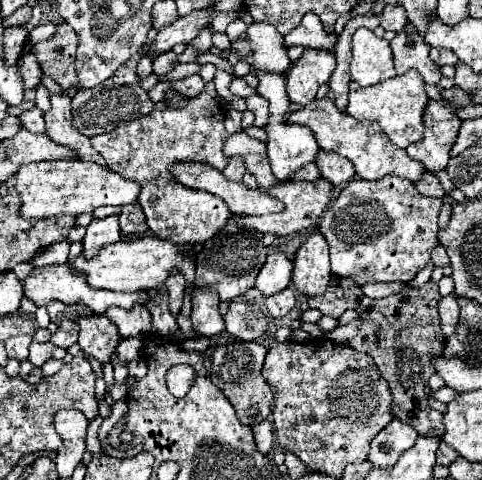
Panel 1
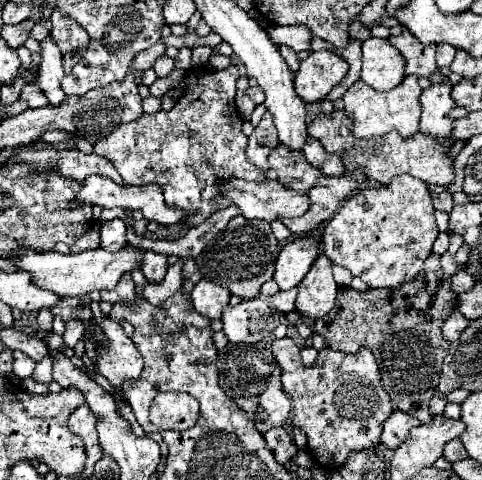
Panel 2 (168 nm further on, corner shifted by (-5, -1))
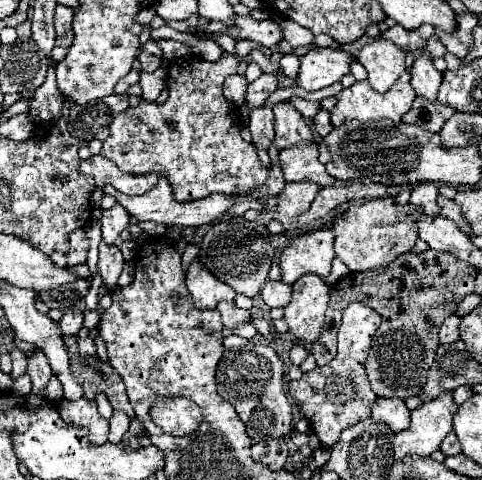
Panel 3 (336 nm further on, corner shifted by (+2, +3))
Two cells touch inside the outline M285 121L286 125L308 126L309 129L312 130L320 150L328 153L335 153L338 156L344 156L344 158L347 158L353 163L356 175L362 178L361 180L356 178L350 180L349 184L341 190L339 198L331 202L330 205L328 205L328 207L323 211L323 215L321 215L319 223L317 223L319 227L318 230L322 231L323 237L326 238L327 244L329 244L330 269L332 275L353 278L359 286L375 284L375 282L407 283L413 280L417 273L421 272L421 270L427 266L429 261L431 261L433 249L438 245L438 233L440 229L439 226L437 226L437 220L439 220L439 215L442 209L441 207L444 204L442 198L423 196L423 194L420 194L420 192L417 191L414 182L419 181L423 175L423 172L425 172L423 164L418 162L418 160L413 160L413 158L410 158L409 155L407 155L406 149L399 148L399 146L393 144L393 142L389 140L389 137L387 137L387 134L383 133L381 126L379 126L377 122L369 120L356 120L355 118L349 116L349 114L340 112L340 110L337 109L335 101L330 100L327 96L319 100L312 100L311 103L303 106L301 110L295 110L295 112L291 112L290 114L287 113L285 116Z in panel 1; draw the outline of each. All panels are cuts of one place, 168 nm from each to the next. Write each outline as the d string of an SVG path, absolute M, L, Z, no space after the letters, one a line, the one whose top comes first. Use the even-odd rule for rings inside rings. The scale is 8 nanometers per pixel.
M327 96L319 100L312 100L301 110L287 113L285 121L286 125L308 126L317 140L319 149L347 158L353 163L356 175L360 176L362 180L374 181L387 175L395 175L415 182L419 181L425 172L423 164L410 158L406 149L393 144L377 122L356 120L349 114L340 112L335 101L330 100Z
M387 175L379 180L353 179L341 190L339 198L328 205L317 223L319 231L329 244L332 275L355 279L359 286L375 282L404 282L415 278L431 261L433 249L438 245L437 220L444 202L442 198L423 196L414 182Z

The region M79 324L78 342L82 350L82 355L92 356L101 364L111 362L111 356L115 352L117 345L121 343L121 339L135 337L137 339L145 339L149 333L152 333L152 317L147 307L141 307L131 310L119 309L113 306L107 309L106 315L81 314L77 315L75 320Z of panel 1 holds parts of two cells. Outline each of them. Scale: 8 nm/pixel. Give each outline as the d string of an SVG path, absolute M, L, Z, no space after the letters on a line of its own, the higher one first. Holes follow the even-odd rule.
M138 305L137 308L125 310L113 306L107 309L106 315L115 322L122 339L130 337L145 339L149 333L152 333L152 317L147 307Z
M81 314L75 320L79 324L78 342L82 355L92 356L101 364L111 362L111 356L121 343L121 333L107 315Z

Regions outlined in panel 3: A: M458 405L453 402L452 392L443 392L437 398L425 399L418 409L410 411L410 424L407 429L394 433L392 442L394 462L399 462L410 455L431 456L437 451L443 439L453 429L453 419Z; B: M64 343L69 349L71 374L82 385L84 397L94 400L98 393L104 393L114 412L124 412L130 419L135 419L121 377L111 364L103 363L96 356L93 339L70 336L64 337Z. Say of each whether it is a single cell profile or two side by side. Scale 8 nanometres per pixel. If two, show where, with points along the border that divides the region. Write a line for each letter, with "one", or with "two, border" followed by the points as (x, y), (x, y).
A: one
B: two, border (76, 336), (76, 350), (83, 356), (95, 356)

